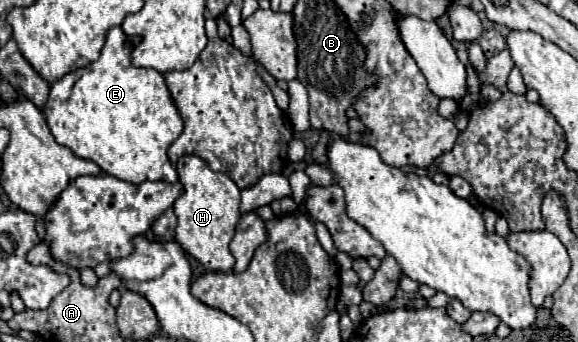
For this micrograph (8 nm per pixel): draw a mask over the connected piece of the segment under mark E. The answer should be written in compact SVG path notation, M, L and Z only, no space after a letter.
M119 27L109 29L97 61L89 63L85 69L65 75L51 85L43 113L55 141L63 147L69 147L77 157L97 163L103 173L133 185L141 185L143 181L177 181L177 171L167 157L167 149L181 135L183 121L171 101L163 75L155 69L137 69L131 65L127 37Z

